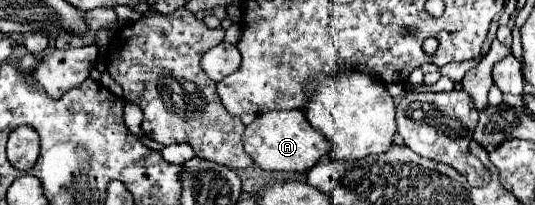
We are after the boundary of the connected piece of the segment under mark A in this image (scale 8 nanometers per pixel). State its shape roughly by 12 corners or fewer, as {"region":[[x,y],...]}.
{"region":[[267,111],[243,145],[267,171],[305,173],[331,151],[303,111]]}

